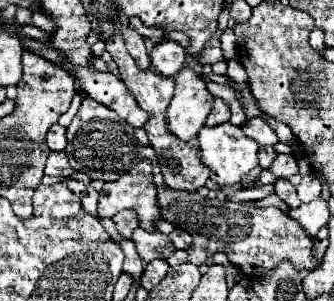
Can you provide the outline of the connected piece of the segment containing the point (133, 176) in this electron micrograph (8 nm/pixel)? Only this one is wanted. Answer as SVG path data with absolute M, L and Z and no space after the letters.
M143 160L141 164L137 164L133 170L129 170L127 174L123 174L119 180L115 182L105 182L103 184L103 190L99 192L99 206L97 206L97 212L99 216L107 216L107 218L113 218L119 210L125 210L125 208L131 208L139 214L139 226L147 232L155 232L157 230L157 222L163 220L161 216L161 206L157 202L157 186L153 182L153 164L151 160Z

